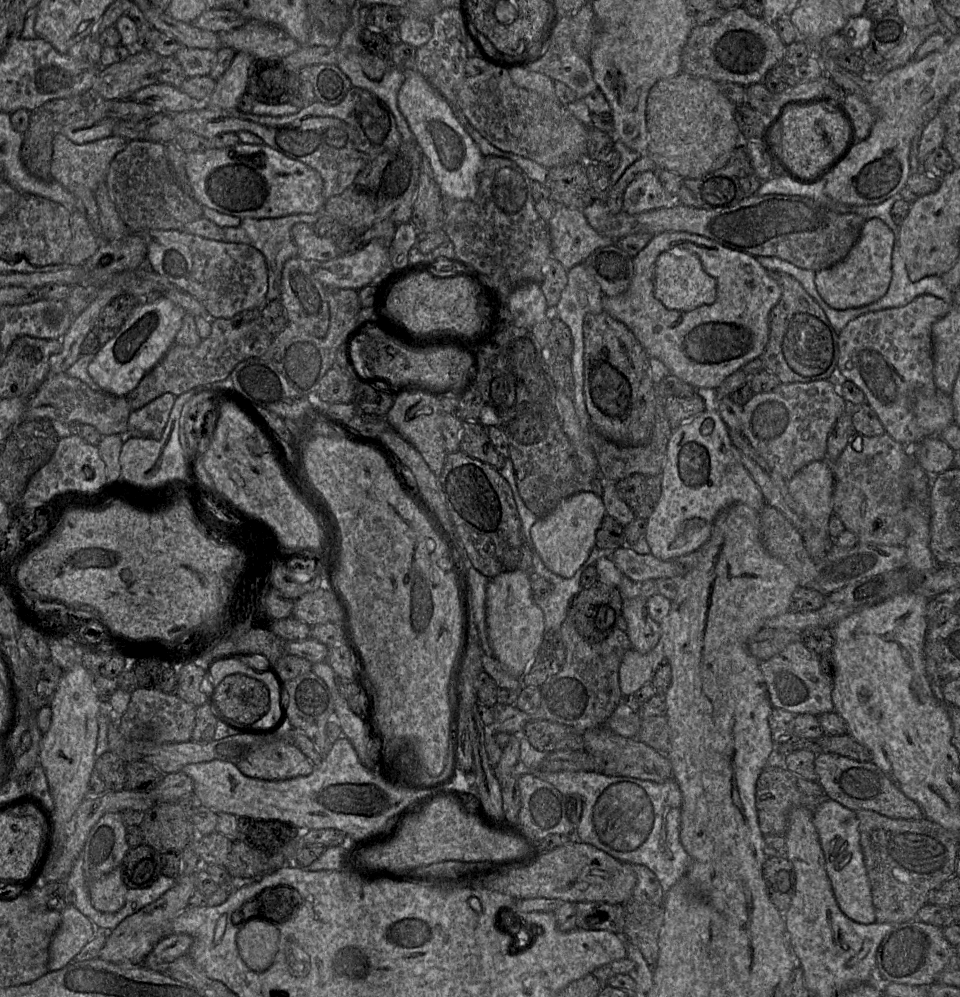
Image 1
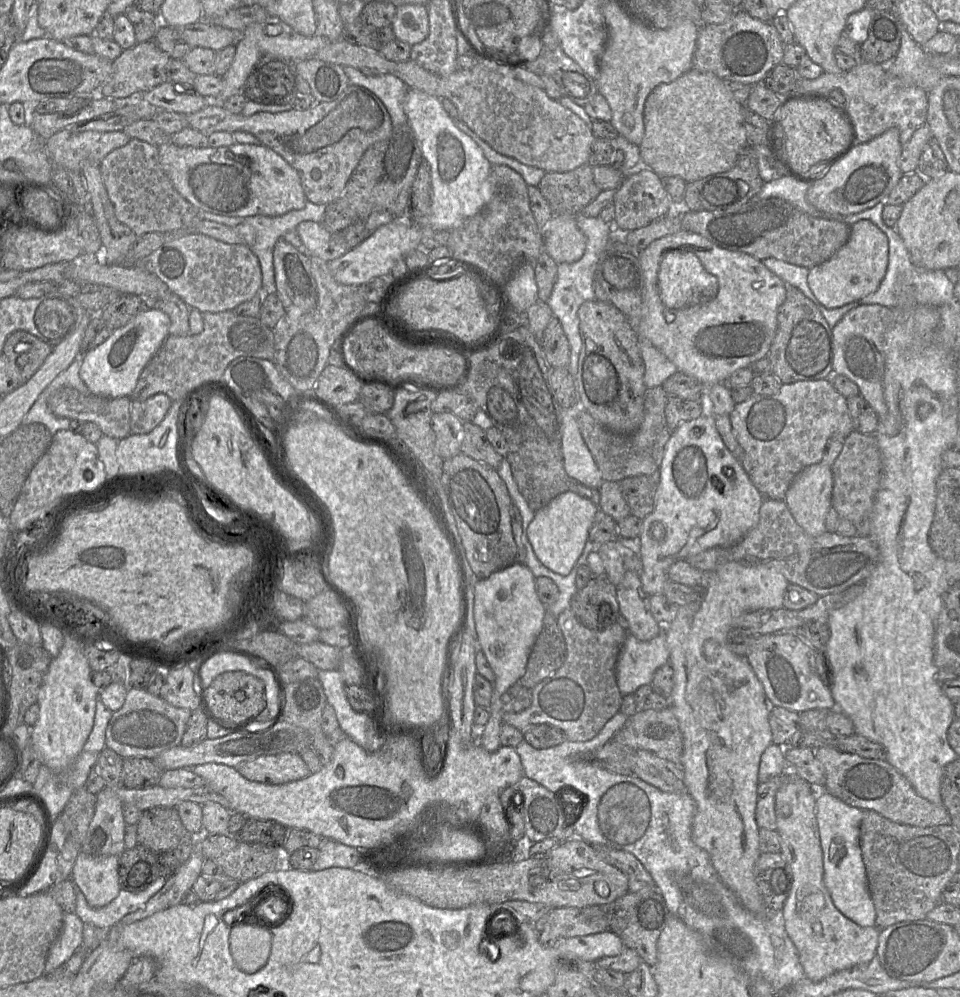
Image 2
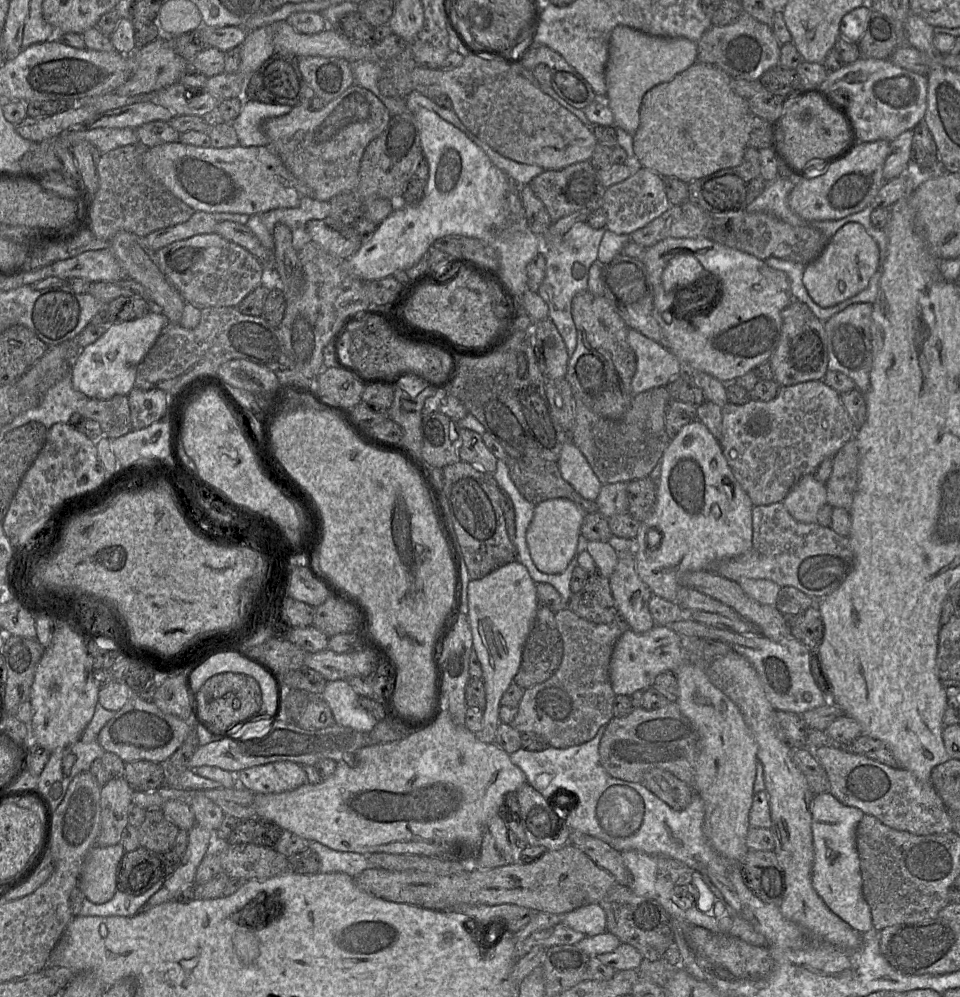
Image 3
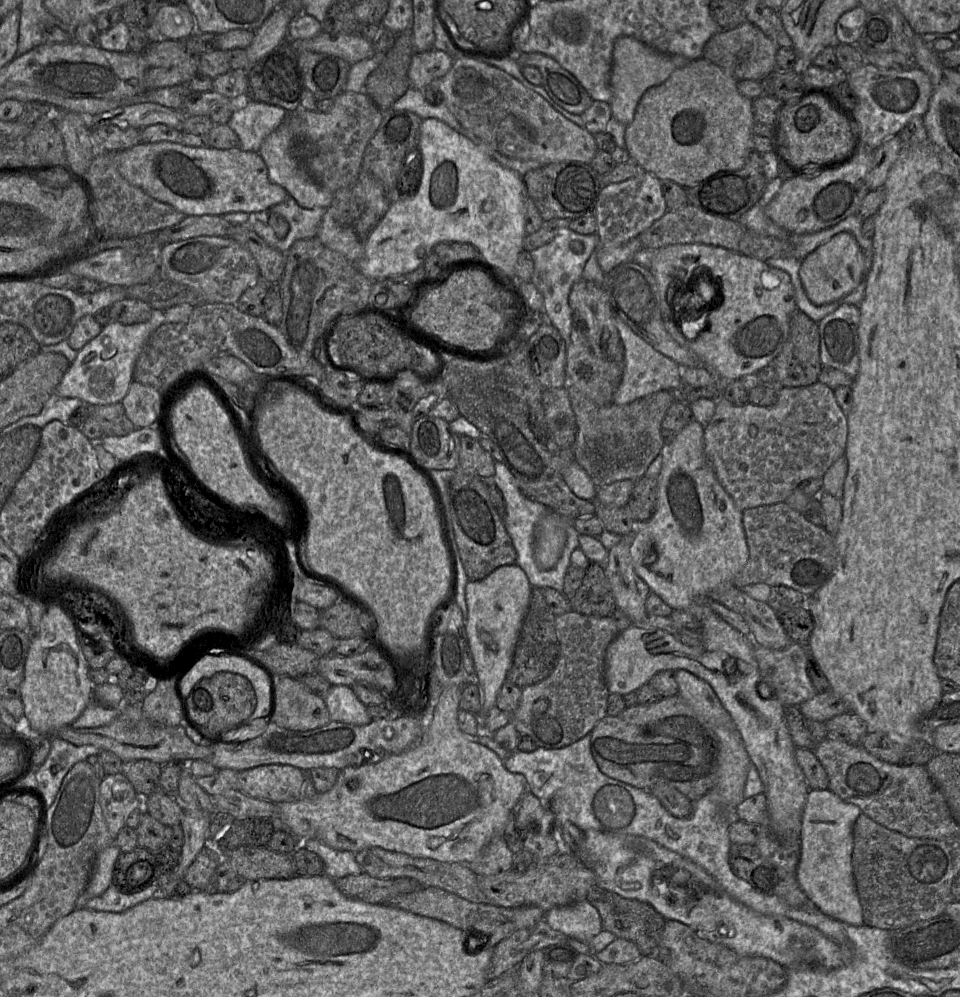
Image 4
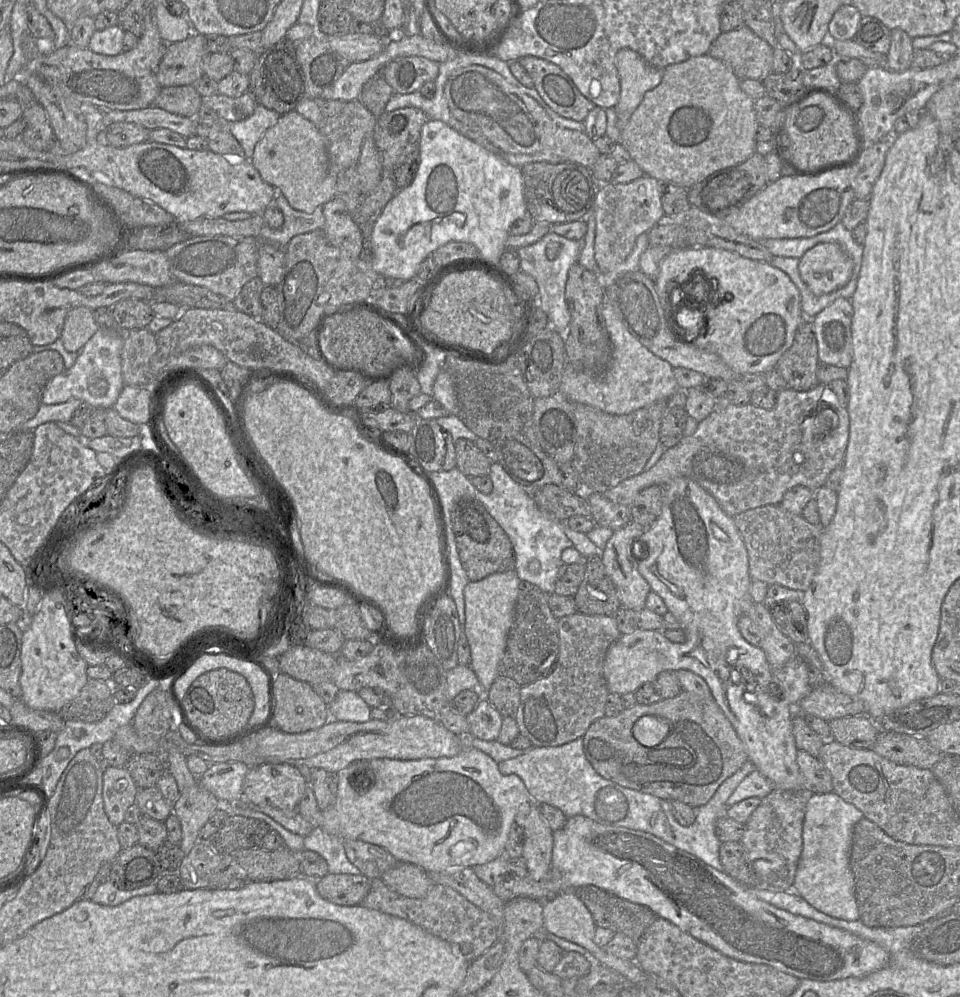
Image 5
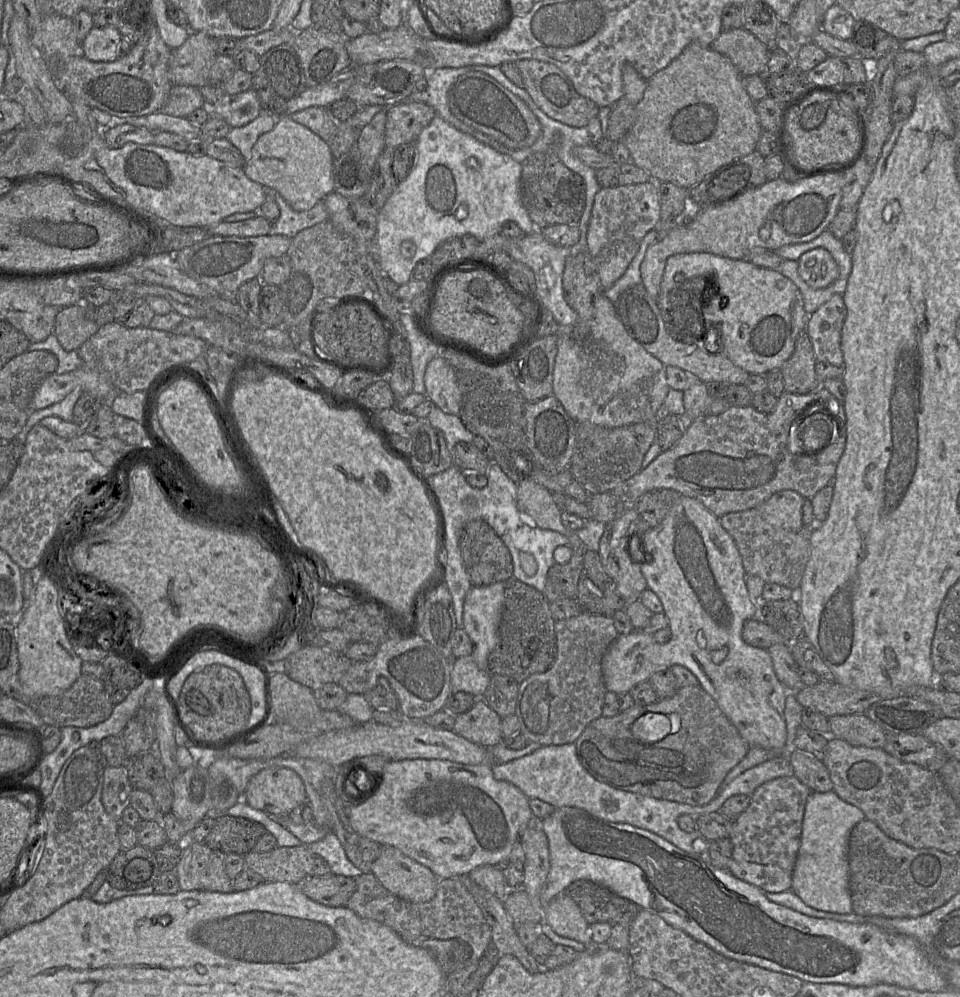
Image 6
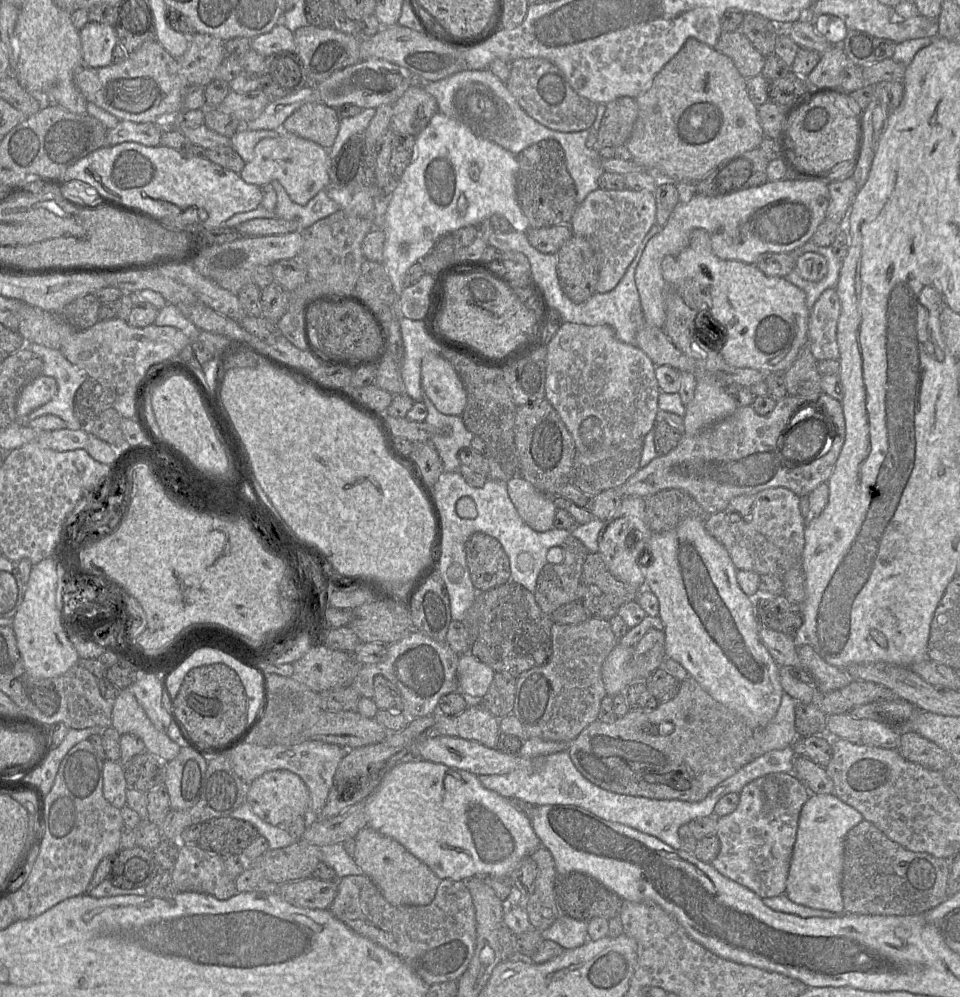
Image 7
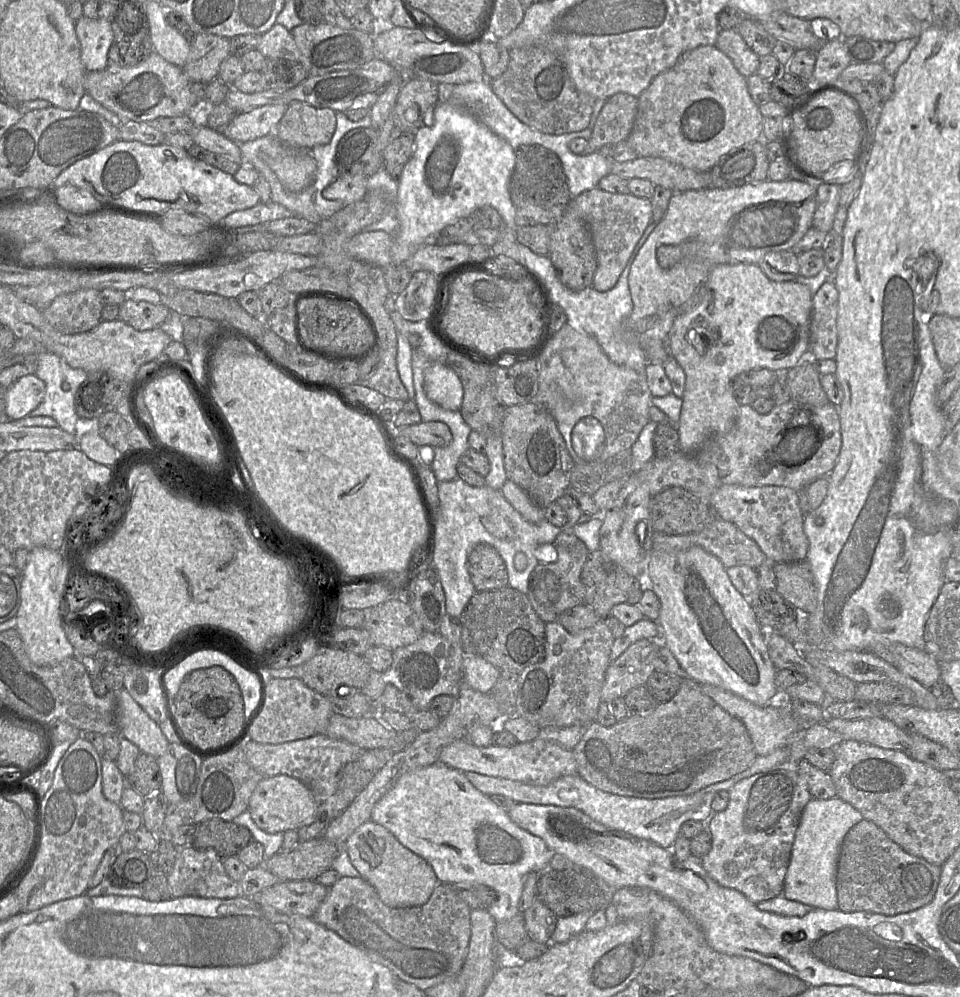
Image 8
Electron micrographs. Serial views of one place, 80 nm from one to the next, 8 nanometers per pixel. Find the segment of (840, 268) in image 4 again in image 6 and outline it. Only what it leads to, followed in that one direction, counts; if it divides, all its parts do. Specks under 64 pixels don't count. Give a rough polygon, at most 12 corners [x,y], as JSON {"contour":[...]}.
{"contour":[[825,248],[811,249],[797,261],[801,279],[813,289],[839,276]]}

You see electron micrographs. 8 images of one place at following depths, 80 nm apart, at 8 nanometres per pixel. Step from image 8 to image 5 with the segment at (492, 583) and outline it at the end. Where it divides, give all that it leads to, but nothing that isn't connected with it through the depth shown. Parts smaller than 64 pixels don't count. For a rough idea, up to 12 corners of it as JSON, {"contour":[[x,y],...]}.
{"contour":[[474,498],[453,507],[471,582],[515,569],[505,531]]}

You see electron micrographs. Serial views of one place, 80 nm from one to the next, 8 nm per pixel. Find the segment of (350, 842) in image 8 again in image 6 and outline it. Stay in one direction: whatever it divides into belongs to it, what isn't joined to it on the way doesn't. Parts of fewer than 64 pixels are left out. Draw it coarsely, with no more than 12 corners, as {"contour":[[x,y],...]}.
{"contour":[[388,845],[371,873],[392,894],[432,900],[439,878]]}

